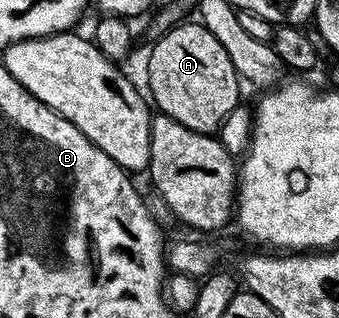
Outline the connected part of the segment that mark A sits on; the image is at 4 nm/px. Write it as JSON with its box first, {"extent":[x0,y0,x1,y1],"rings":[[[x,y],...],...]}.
{"extent":[149,22,242,134],"rings":[[[182,22],[169,29],[160,37],[161,40],[149,52],[149,92],[153,95],[152,103],[157,103],[156,111],[163,116],[169,116],[175,122],[187,126],[187,130],[192,132],[204,132],[213,134],[218,131],[221,124],[239,105],[239,98],[242,85],[235,66],[231,64],[227,50],[219,44],[218,38],[212,34],[211,30],[204,27],[200,22],[188,24]]]}

